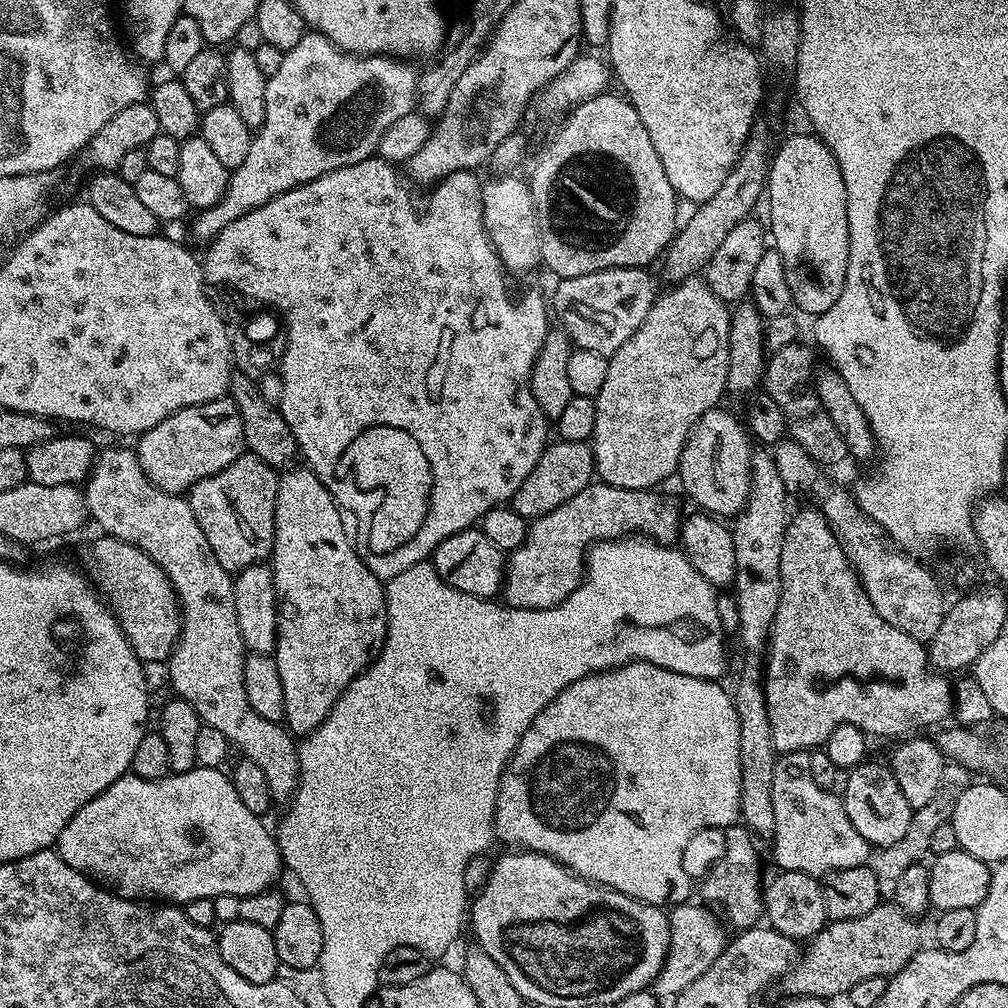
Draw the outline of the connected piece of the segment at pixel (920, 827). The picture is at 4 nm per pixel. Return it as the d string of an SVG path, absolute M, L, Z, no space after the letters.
M946 762L942 766L942 782L938 782L938 790L926 806L915 809L910 818L910 827L906 834L894 846L886 846L879 849L871 857L870 867L874 870L874 878L878 878L878 890L881 897L894 897L894 889L898 886L902 874L909 866L921 863L930 853L930 842L936 831L936 827L951 821L954 814L954 806L958 806L958 798L962 798L962 793L966 791L974 782L973 773L966 766L955 762Z

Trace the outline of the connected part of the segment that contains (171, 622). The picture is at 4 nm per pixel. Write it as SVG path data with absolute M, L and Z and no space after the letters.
M100 534L97 537L88 548L88 568L86 567L88 579L106 597L113 614L116 615L116 621L122 626L130 646L136 651L136 657L148 666L158 663L159 660L160 663L167 661L172 655L176 639L180 636L180 606L176 603L176 592L172 584L158 566L158 562L154 562L150 554L138 550L138 546L130 546L130 542L122 542L107 534Z

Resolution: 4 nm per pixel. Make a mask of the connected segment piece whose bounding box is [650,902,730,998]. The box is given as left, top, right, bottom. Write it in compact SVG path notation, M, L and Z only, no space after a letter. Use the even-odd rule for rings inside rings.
M685 902L675 905L668 912L670 946L662 970L650 985L650 990L655 996L675 998L679 992L686 990L686 986L690 986L690 982L695 982L701 974L706 974L706 970L710 970L710 966L714 966L718 954L722 954L722 950L728 945L730 936L729 933L724 933L725 925L722 923L721 917L703 903L700 903L701 905L692 903Z

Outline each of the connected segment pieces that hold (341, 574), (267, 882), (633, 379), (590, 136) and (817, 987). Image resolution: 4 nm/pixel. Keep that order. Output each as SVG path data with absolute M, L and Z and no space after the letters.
M307 466L296 467L289 467L278 479L278 498L274 506L274 542L272 543L270 567L276 583L276 598L280 614L280 620L276 623L274 659L278 666L278 678L282 678L282 695L286 697L286 714L283 723L293 737L303 738L308 733L313 732L328 717L334 702L338 702L338 698L344 693L346 686L350 686L353 678L359 672L363 672L365 668L370 667L372 661L380 655L388 629L388 611L384 601L385 585L364 565L362 558L356 553L356 546L350 539L349 529L348 532L344 529L346 516L340 505L336 503L336 499L330 494L330 490L326 490L324 483L312 473L311 468Z
M191 768L189 772L172 772L163 776L160 780L143 780L131 774L118 778L109 788L99 792L94 799L86 802L70 822L66 822L66 830L56 839L55 851L60 853L63 860L71 868L83 872L85 876L99 882L101 885L110 886L111 891L117 896L124 896L127 900L137 902L148 898L148 895L157 896L157 901L167 902L172 906L183 906L195 900L206 900L218 896L253 896L259 892L269 891L276 880L276 875L282 872L282 861L280 859L280 847L276 844L276 837L264 825L265 821L256 816L238 798L238 790L234 790L231 775L220 768Z
M699 275L689 276L687 280L673 283L669 288L672 288L669 292L661 291L653 300L650 314L646 314L642 326L638 326L638 330L634 330L634 334L630 334L630 338L626 338L626 342L622 342L622 346L618 346L616 353L608 357L606 382L602 382L602 390L598 390L598 394L594 398L596 417L594 418L594 434L590 443L596 463L596 476L610 486L642 492L655 489L660 486L656 484L670 479L671 476L673 479L680 467L682 450L686 446L686 438L690 434L690 430L696 425L698 418L702 418L702 414L706 414L706 410L717 407L721 403L720 399L726 396L728 367L730 366L730 322L732 321L729 305L720 300L718 294L714 294L714 290L708 285L707 279L701 278Z
M605 94L595 96L582 102L563 117L564 125L552 136L552 141L536 156L536 165L532 168L530 187L534 206L538 210L538 226L540 227L540 258L543 267L549 268L556 278L569 280L582 274L594 274L607 268L642 268L651 265L651 260L659 261L676 235L676 206L678 197L674 186L670 186L670 178L666 178L666 170L662 170L662 158L658 158L658 150L654 150L654 142L650 142L650 134L646 126L642 126L642 118L638 118L638 110L623 95Z
M881 902L870 914L862 914L862 918L849 920L833 920L825 924L824 929L817 936L807 941L802 955L782 977L782 985L788 991L789 997L817 996L820 1000L831 1001L832 996L843 997L857 982L865 978L878 978L879 976L892 977L915 952L921 951L920 928L913 917L907 916L895 903Z

